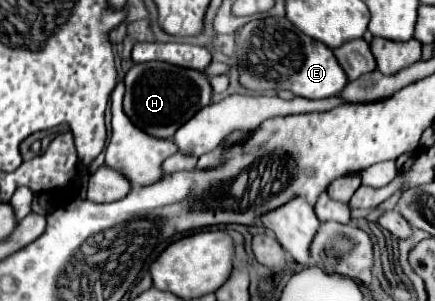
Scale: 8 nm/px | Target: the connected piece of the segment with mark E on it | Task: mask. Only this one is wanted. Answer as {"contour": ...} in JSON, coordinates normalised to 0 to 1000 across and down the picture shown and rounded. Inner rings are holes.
{"contour":[[[600,56],[586,70],[572,70],[559,83],[559,96],[540,116],[540,150],[549,176],[549,282],[568,302],[646,302],[664,296],[674,316],[706,322],[706,329],[747,329],[775,316],[798,282],[798,249],[775,209],[766,169],[743,150],[738,136],[724,136],[706,123],[701,110],[683,103],[674,76],[664,76],[660,56]],[[632,90],[655,90],[660,116],[646,116],[646,130],[632,116]]]}

